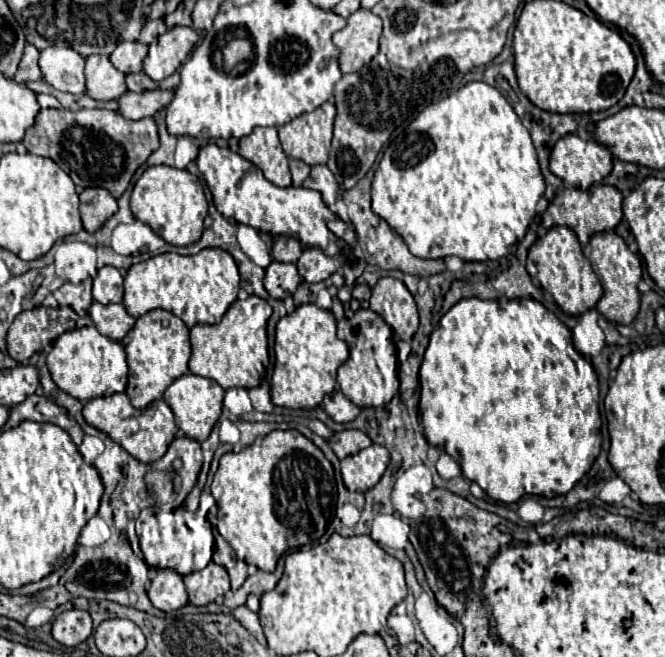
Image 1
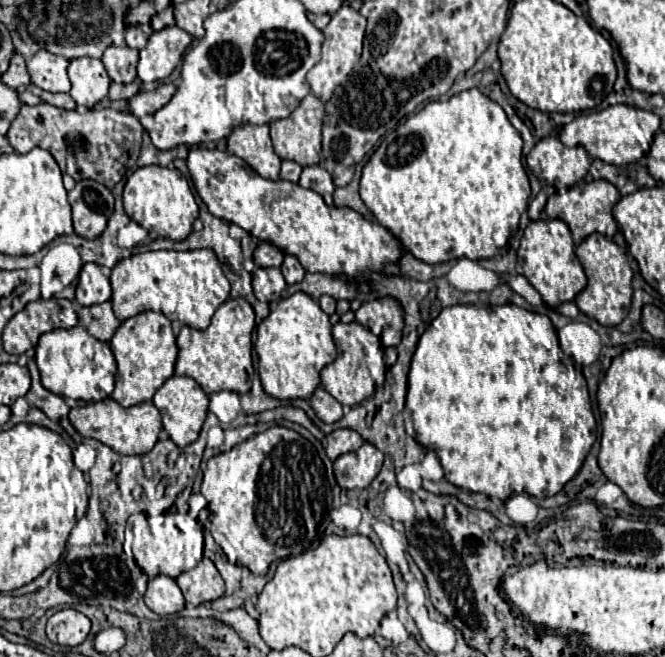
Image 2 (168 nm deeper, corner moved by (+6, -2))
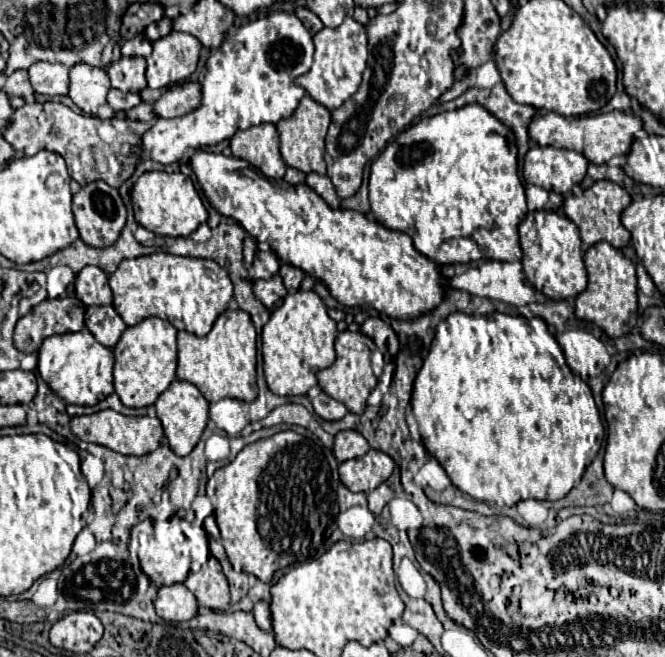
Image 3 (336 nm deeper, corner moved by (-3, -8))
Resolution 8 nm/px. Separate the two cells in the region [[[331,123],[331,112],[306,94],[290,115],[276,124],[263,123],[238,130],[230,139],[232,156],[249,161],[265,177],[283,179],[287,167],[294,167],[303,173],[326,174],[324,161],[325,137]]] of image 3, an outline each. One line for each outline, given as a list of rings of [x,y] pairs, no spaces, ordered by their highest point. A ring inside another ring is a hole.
[[[308,94],[301,98],[293,114],[276,123],[280,136],[279,149],[283,162],[289,167],[303,171],[305,174],[311,172],[319,173],[319,175],[326,174],[324,161],[325,137],[330,123],[331,112],[327,107],[323,107],[320,103],[314,101]]]
[[[263,123],[238,130],[230,139],[232,156],[249,161],[265,177],[283,179],[288,167],[280,153],[276,124]]]

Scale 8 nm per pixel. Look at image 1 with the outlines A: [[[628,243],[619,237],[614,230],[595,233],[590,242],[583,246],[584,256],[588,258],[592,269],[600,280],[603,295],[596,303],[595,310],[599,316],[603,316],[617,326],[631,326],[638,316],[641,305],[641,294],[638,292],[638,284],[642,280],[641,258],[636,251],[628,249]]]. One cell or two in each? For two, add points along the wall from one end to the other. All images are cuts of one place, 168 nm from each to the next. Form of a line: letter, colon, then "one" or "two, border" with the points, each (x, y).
A: one

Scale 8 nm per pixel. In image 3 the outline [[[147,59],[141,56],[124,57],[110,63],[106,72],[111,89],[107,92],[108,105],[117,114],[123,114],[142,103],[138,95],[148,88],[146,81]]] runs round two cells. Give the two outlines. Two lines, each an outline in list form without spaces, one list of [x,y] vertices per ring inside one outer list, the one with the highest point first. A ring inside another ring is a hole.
[[[141,56],[124,57],[110,63],[106,72],[111,88],[122,93],[136,93],[148,88],[146,81],[147,59]]]
[[[115,88],[109,89],[107,92],[107,101],[108,105],[115,111],[117,114],[123,114],[140,105],[142,103],[141,96],[136,93],[122,93]]]

